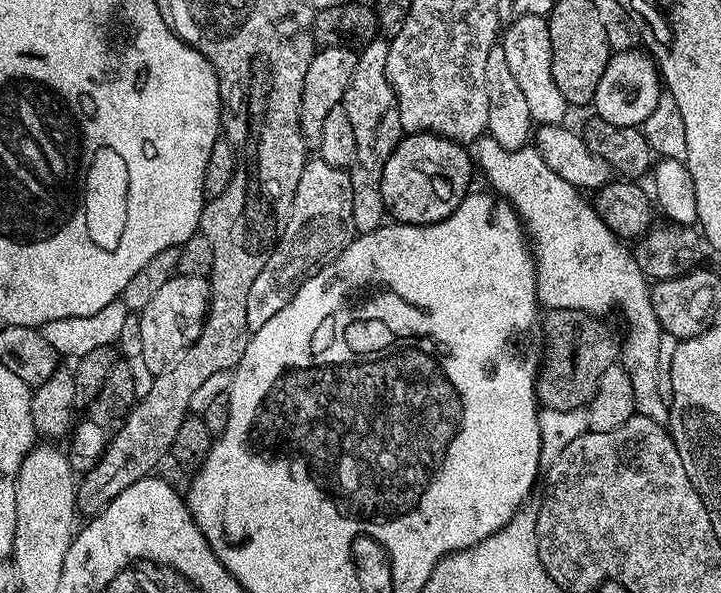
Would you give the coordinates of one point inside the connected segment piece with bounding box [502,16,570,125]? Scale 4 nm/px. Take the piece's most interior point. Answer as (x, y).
(527, 41)

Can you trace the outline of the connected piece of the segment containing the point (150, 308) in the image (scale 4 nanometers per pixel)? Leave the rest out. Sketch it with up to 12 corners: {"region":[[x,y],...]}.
{"region":[[179,274],[138,313],[142,354],[165,372],[198,338],[212,285]]}

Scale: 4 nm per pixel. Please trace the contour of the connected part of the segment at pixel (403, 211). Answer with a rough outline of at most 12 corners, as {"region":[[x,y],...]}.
{"region":[[432,132],[386,158],[396,222],[444,220],[469,195],[474,160]]}

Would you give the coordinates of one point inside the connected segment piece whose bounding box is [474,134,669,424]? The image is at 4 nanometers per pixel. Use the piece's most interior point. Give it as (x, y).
(580, 264)

